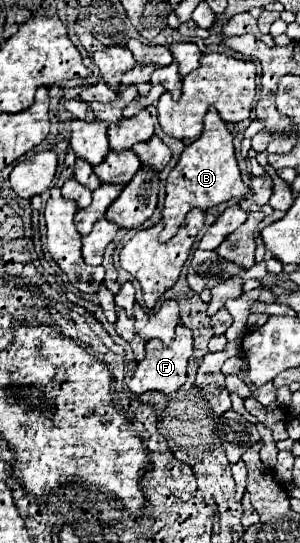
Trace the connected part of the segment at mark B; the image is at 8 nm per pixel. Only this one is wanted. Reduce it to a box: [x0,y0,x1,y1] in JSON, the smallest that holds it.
[160,109,248,241]

